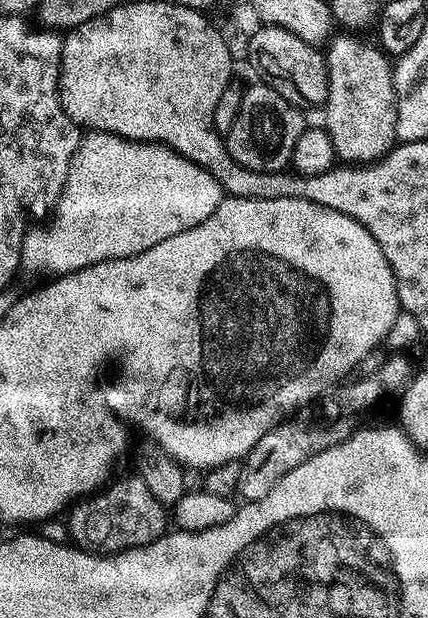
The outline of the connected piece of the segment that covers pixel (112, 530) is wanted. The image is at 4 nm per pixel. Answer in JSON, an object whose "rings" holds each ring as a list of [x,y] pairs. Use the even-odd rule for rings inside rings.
{"rings":[[[140,476],[124,478],[114,484],[112,482],[109,488],[79,501],[69,514],[68,534],[73,545],[91,554],[113,556],[121,554],[123,550],[147,546],[168,530],[167,507],[162,506],[152,492],[148,492]]]}

